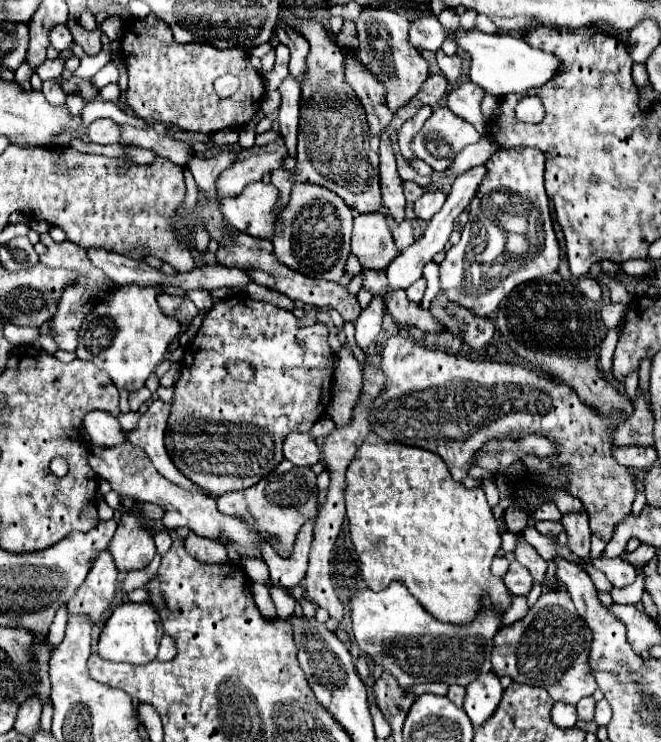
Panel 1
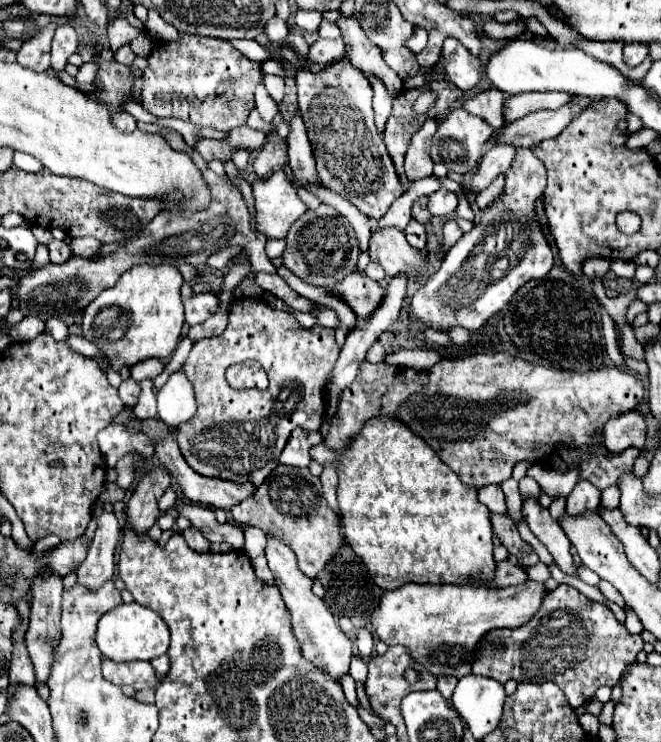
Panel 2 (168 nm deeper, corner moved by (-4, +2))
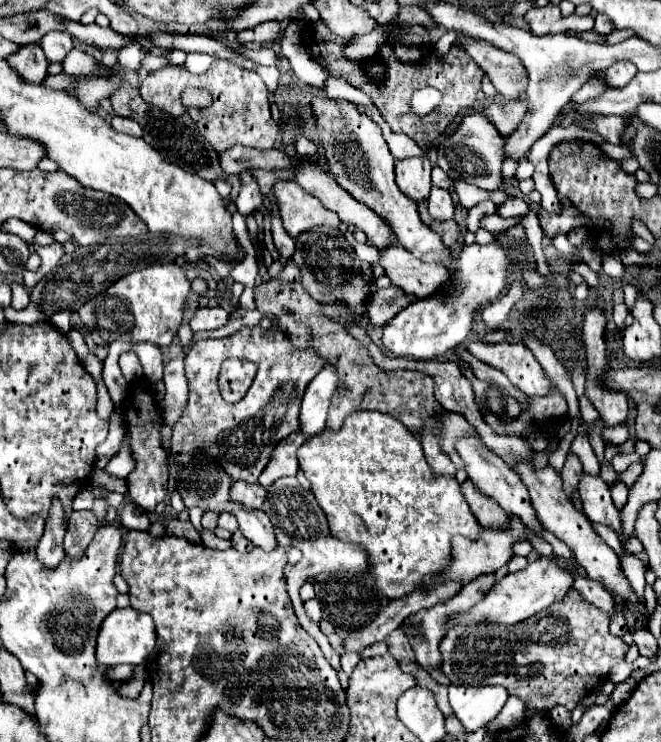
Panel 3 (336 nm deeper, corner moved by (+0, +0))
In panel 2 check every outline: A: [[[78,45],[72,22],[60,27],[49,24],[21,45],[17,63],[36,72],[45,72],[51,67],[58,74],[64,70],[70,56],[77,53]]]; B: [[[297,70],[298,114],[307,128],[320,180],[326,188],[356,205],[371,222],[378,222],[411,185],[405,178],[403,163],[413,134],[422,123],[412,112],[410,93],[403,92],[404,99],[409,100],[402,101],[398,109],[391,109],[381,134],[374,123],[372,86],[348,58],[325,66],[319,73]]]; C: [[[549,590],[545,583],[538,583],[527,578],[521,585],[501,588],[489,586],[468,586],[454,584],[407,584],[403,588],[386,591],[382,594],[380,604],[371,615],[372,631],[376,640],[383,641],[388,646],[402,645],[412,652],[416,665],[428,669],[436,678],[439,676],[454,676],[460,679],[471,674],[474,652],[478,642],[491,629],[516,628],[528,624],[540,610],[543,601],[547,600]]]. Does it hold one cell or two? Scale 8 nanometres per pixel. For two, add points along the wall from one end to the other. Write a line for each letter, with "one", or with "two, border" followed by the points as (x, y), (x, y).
A: two, border (57, 27), (50, 41), (51, 66)
B: two, border (383, 134), (382, 139), (386, 150), (405, 189)
C: one

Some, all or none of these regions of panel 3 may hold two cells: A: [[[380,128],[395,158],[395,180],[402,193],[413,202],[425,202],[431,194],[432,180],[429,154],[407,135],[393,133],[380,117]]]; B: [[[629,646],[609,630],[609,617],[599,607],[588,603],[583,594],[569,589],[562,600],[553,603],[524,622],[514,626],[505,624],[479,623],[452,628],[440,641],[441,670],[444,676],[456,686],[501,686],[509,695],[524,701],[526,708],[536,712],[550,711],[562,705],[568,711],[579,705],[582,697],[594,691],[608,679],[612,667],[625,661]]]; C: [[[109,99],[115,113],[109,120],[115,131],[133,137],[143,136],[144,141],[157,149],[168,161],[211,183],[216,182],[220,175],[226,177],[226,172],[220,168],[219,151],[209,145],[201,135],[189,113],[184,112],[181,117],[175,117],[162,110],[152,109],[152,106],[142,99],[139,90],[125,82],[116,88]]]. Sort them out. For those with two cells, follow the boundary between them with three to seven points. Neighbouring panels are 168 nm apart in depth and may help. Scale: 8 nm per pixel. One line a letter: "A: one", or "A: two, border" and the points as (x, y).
A: two, border (425, 152), (420, 155), (408, 155), (395, 160)
B: one
C: two, border (115, 114), (135, 120), (139, 124), (143, 135)

